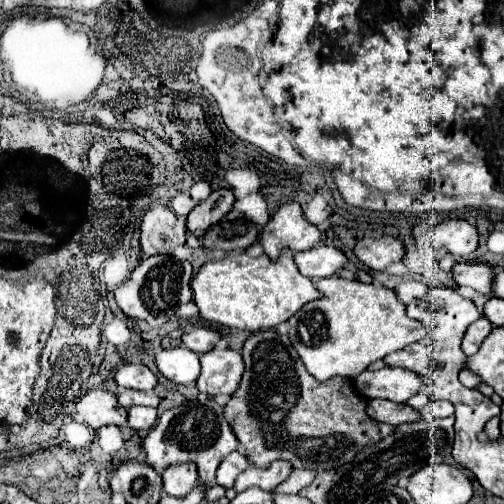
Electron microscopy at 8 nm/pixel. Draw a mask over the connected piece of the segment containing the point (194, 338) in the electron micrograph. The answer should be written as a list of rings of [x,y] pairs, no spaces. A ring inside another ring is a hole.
[[[192,328],[190,332],[186,332],[182,336],[182,344],[186,348],[190,348],[192,352],[196,354],[204,354],[208,350],[212,350],[216,346],[216,342],[220,340],[220,334],[216,330],[210,330],[210,328]]]

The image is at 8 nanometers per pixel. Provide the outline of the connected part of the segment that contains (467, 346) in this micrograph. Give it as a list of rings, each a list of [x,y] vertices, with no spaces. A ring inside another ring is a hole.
[[[480,316],[474,324],[470,324],[470,326],[468,326],[468,332],[464,334],[464,340],[462,340],[464,354],[466,354],[466,356],[474,354],[474,352],[480,348],[482,340],[492,332],[492,328],[494,328],[494,326],[492,326],[484,316]]]

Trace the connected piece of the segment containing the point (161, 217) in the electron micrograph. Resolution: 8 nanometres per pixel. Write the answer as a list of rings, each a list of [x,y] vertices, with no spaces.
[[[154,206],[142,216],[140,246],[146,254],[172,252],[186,242],[186,220],[178,218],[168,206]]]

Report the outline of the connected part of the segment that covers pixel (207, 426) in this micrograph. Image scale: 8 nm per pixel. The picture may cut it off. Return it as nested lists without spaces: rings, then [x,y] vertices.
[[[212,398],[206,402],[188,402],[178,408],[166,410],[158,424],[148,432],[148,436],[142,440],[142,448],[146,452],[146,462],[152,464],[158,472],[162,472],[166,466],[180,464],[180,462],[196,462],[198,476],[204,488],[210,488],[216,484],[216,468],[218,464],[238,448],[238,440],[228,428],[228,420],[224,420],[224,406],[216,404]]]

